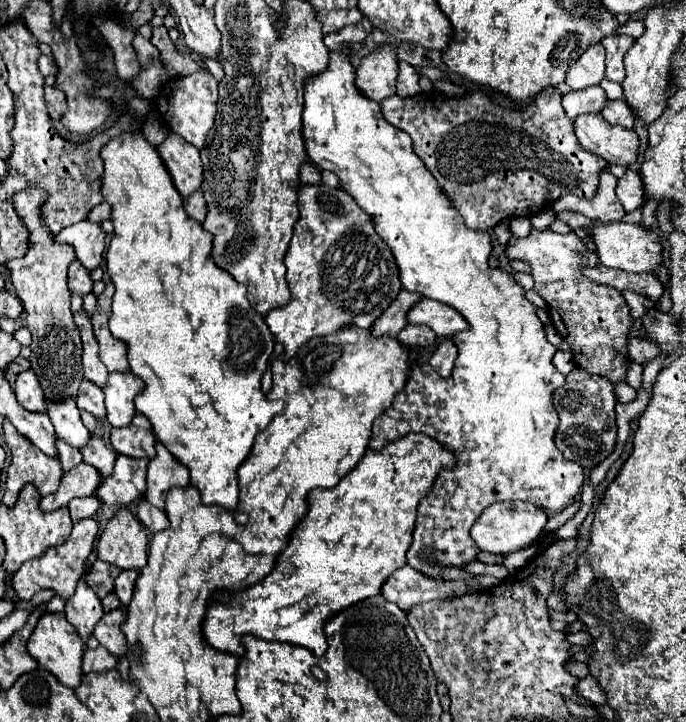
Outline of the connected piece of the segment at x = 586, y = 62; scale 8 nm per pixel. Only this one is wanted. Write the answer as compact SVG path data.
M595 44L575 62L575 66L571 66L565 84L571 90L585 90L589 86L599 84L603 78L605 78L605 50L601 44Z

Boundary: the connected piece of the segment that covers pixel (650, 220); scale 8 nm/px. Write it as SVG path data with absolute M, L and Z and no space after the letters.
M647 200L643 204L643 226L655 226L657 220L655 220L655 210L659 206L659 200Z

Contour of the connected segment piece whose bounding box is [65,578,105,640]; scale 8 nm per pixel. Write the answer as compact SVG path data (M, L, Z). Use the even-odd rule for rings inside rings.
M81 578L79 584L77 584L75 594L65 604L67 620L79 630L79 636L83 640L87 640L87 636L93 632L95 624L99 622L99 618L103 614L105 612L103 612L103 606L101 606L101 598Z

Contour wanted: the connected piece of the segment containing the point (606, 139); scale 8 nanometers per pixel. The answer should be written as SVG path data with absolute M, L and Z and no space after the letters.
M581 114L573 124L579 144L609 164L631 166L637 160L639 138L635 130L613 126L601 114Z

